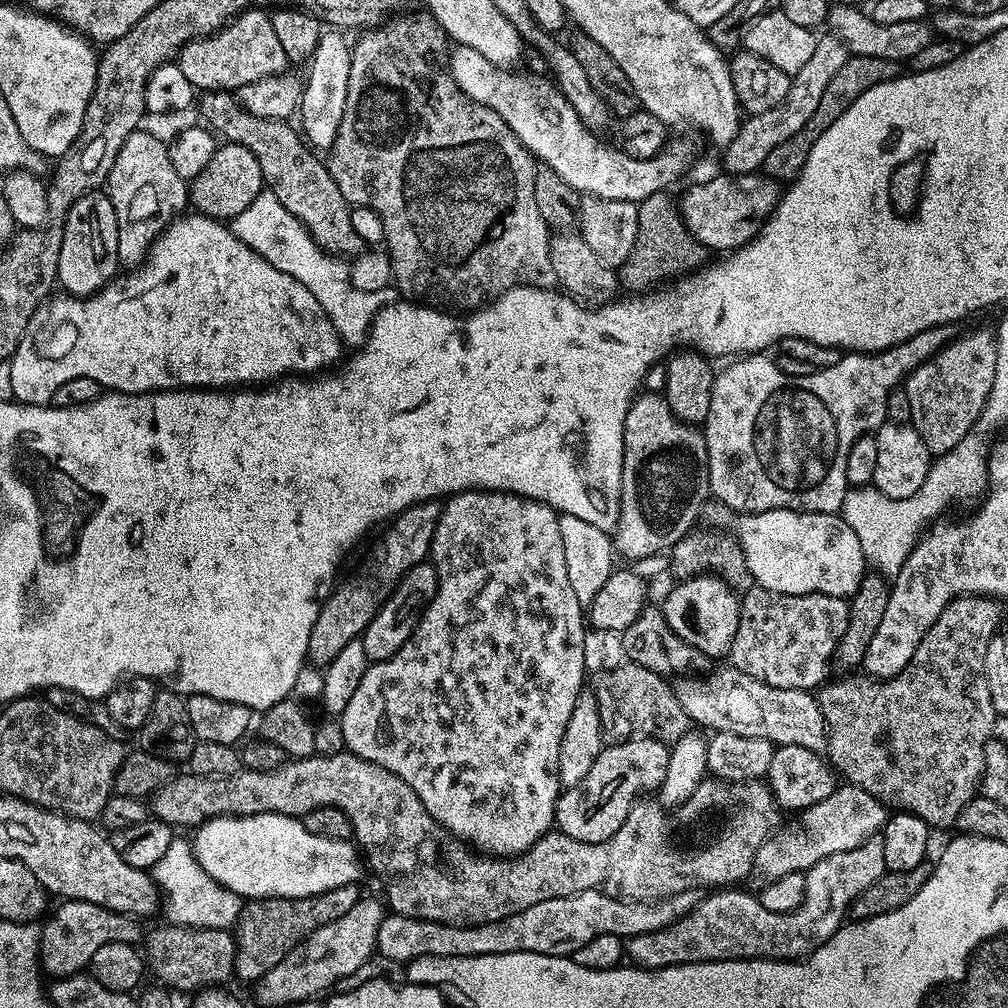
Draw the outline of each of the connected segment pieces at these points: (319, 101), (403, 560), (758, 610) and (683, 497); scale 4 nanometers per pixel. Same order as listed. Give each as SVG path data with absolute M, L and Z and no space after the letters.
M326 30L321 33L318 46L309 57L308 66L310 74L304 80L304 87L301 89L300 106L298 109L298 118L302 120L300 125L305 141L315 149L331 149L334 138L337 136L338 126L341 125L342 113L345 110L346 94L349 92L349 72L352 65L351 45L346 42L345 36L338 30Z
M439 499L423 500L410 506L406 511L399 512L383 529L384 537L377 542L376 549L372 552L372 561L368 564L369 574L377 581L352 580L349 584L342 585L325 604L323 601L322 607L316 614L314 630L310 630L308 660L313 665L326 666L334 662L334 658L342 654L344 647L363 633L364 627L376 617L376 613L380 610L382 603L380 584L395 585L396 581L406 575L411 568L429 559L434 530L438 530L441 507Z
M757 586L752 587L743 593L740 601L738 634L734 634L730 653L731 667L742 670L750 674L750 678L758 678L770 686L819 689L829 679L828 664L830 668L838 642L842 634L846 634L848 605L847 599L827 596L824 593L782 594Z
M637 395L624 423L620 517L614 529L615 551L619 555L621 552L628 560L644 560L659 552L667 553L692 531L709 500L708 455L703 431L678 419L663 395Z

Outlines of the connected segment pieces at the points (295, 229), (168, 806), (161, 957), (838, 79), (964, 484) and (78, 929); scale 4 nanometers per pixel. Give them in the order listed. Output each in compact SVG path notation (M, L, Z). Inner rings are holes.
M270 190L260 192L258 198L254 198L254 202L250 202L246 210L242 210L242 214L233 218L230 229L251 252L258 253L270 266L282 270L282 274L290 274L290 278L306 286L306 290L310 290L310 294L318 298L318 306L326 310L330 322L345 345L363 344L368 329L372 326L372 319L386 305L395 304L401 299L400 289L395 286L373 292L353 288L348 281L348 264L341 257L333 256L331 252L320 248L302 226L302 222L298 222L298 218L294 218L294 214L290 214L290 210L286 210L286 206L282 206L282 202L278 202L278 198L274 198Z
M339 750L333 756L320 756L321 754L313 754L311 756L301 756L299 758L289 759L282 766L278 766L274 770L266 770L265 772L249 772L241 770L226 778L202 778L191 774L173 775L170 782L166 782L166 786L162 786L158 791L153 792L150 797L150 812L153 817L167 824L171 824L173 829L180 828L195 829L197 826L204 824L207 820L213 820L215 816L249 816L250 814L286 814L287 816L295 816L302 818L306 814L310 814L310 810L314 810L318 806L338 806L338 810L342 810L346 814L346 818L350 818L352 823L352 835L355 843L358 845L359 851L362 853L363 859L372 867L372 872L378 879L384 883L384 892L388 895L386 904L389 909L397 916L405 916L406 918L414 918L415 920L429 920L430 922L438 922L446 926L458 926L465 928L466 926L478 926L486 922L498 922L502 918L506 918L510 914L518 914L522 910L526 910L530 906L538 906L538 902L546 902L555 896L569 896L575 892L582 890L598 890L605 892L607 896L623 897L626 900L647 900L655 902L657 900L671 900L673 896L699 889L699 884L704 890L716 890L721 886L736 886L739 880L744 880L754 872L754 857L756 852L764 841L781 827L780 815L782 809L777 804L776 799L772 796L772 791L768 789L767 783L763 779L754 780L738 780L735 782L725 782L719 778L706 778L699 786L690 794L690 798L686 798L680 804L675 805L671 810L661 805L659 799L656 798L640 798L633 804L630 814L626 814L626 822L622 822L622 826L618 830L618 834L614 834L610 838L606 838L606 842L578 842L574 838L567 836L565 832L553 830L547 832L542 838L538 838L538 842L534 842L534 846L530 846L525 852L513 854L510 856L493 856L491 854L481 854L473 850L463 840L457 840L447 828L442 827L426 810L426 806L422 806L422 802L418 798L418 794L414 794L414 790L410 786L406 786L406 782L402 782L402 778L398 778L394 774L390 774L390 770L386 770L382 766L378 766L374 762L366 762L362 758L358 758L352 752L347 750ZM444 860L448 863L448 868L452 873L448 876L448 885L444 888Z
M173 923L167 927L154 929L142 940L147 967L151 975L153 972L160 979L157 981L161 985L177 993L195 994L205 988L223 985L223 980L233 979L236 938L231 931L222 928L182 928Z
M849 55L846 66L842 66L838 70L838 74L834 74L834 78L830 78L830 82L822 94L822 102L818 106L818 110L814 110L810 122L806 122L806 126L802 126L802 130L798 130L798 134L786 138L786 142L781 142L780 145L774 146L774 150L770 150L762 169L763 175L777 182L795 180L796 175L802 170L802 166L806 166L806 158L810 158L812 144L818 142L820 135L845 110L854 106L854 102L858 102L858 98L862 98L862 94L866 94L866 90L870 90L870 86L878 86L882 82L892 80L895 76L901 75L901 72L901 65L894 60Z
M976 430L969 432L962 442L958 442L958 446L954 446L954 450L937 455L928 468L926 482L922 482L910 498L892 500L874 486L849 487L839 515L857 534L862 554L879 575L896 577L922 533L937 517L947 513L944 511L951 506L952 500L959 496L965 496L968 500L975 496L976 499L983 497L988 487L988 452L978 433Z
M64 900L61 905L61 908L52 917L49 915L43 921L38 945L39 967L43 971L45 968L52 978L83 973L91 965L94 953L101 946L106 946L110 942L117 940L127 944L136 944L141 939L142 931L140 932L141 921L139 919L103 908L94 902Z

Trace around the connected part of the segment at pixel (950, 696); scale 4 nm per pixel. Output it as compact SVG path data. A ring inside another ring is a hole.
M959 596L957 600L951 600L948 603L946 610L942 610L942 614L938 614L934 626L930 626L930 630L926 630L922 642L918 642L918 650L914 650L914 658L910 658L910 662L899 674L887 678L873 678L867 674L848 674L845 675L848 676L845 680L834 681L835 679L833 679L831 682L825 683L818 692L820 713L826 729L826 756L833 769L847 783L856 784L862 790L874 794L874 798L881 800L884 805L922 818L932 830L948 827L951 829L955 825L958 814L962 814L962 806L966 806L966 802L970 802L978 795L980 780L984 777L984 751L988 741L993 739L995 732L992 731L995 730L996 723L998 723L996 711L990 702L990 690L986 682L984 663L986 662L986 646L990 646L993 636L997 635L998 629L1001 627L1001 625L999 626L999 607L1001 608L1001 605L991 596Z

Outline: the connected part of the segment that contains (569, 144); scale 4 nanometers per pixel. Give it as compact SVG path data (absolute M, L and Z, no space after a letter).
M465 44L453 47L453 49L452 57L449 58L448 64L446 63L446 68L452 73L456 85L474 102L485 104L487 108L494 110L494 114L498 114L502 122L510 126L510 130L522 142L522 146L537 157L541 165L554 170L554 173L558 174L567 186L585 197L597 196L607 200L642 201L655 192L665 192L671 189L671 184L687 170L688 163L692 160L691 142L676 140L676 138L669 139L664 151L654 154L654 158L645 160L630 158L619 147L611 148L610 145L603 144L600 141L601 137L586 127L578 118L578 114L574 114L574 106L566 102L566 98L558 91L551 79L537 78L529 74L519 76L519 71L494 66L490 58L482 58L478 50L470 50L470 46Z

